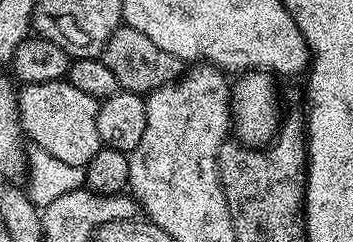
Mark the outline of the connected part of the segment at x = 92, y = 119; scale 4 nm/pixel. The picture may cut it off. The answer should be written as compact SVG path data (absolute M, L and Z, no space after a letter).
M64 79L50 80L45 83L26 83L19 88L20 123L23 134L33 139L35 146L44 150L59 161L85 168L90 157L101 149L98 137L99 102L94 97L74 89Z

